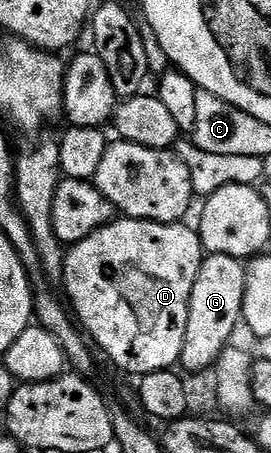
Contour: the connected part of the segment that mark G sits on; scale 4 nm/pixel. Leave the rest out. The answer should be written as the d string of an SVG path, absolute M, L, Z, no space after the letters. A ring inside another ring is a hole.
M208 254L204 258L189 297L189 321L185 325L185 341L181 345L178 361L178 366L184 367L184 372L214 368L234 340L231 338L235 330L240 330L243 317L246 272L242 258L218 254Z

